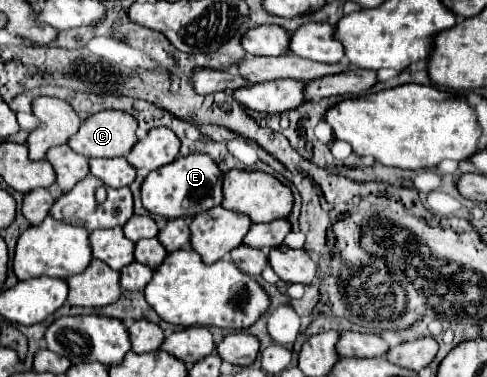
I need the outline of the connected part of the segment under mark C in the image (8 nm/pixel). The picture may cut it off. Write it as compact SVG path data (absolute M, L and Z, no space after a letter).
M102 110L102 112L96 112L92 116L88 116L80 130L68 138L68 146L74 148L78 154L86 156L86 158L118 158L118 156L126 156L132 146L136 144L136 128L138 128L138 122L126 114L126 112L120 112L120 110Z

